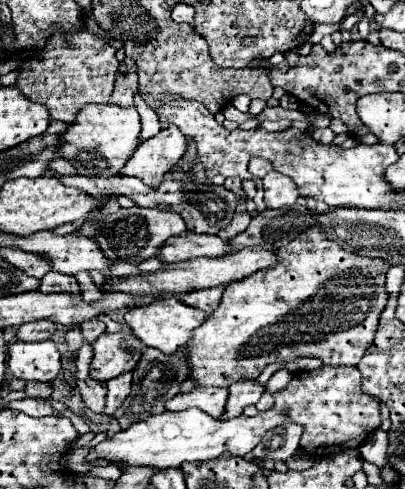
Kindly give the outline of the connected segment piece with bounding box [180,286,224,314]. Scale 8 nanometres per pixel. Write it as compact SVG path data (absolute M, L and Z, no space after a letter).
M214 286L214 288L206 288L206 290L192 290L188 294L182 294L180 300L186 302L188 306L196 306L200 310L204 310L206 314L214 312L216 304L220 302L224 292L224 286Z

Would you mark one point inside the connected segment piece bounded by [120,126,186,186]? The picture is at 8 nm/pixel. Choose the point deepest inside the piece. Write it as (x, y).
(153, 158)

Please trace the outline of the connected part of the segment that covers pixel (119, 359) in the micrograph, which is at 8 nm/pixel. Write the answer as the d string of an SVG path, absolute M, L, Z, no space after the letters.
M102 334L92 344L94 358L90 364L90 376L94 380L106 382L124 372L132 372L142 352L138 348L132 348L130 342L140 342L140 340L124 334Z

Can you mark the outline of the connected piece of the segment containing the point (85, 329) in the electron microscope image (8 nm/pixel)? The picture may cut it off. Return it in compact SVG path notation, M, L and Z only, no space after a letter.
M94 318L94 320L90 320L90 322L82 322L82 326L80 326L80 330L82 330L82 336L84 336L84 340L88 340L90 344L106 330L106 326L104 326L104 322L102 320L98 320L98 318Z

